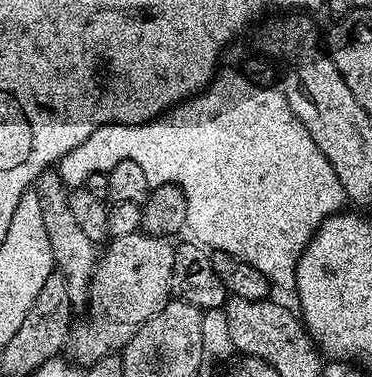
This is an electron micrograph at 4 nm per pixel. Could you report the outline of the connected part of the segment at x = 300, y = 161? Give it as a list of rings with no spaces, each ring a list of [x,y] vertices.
[[[225,69],[216,72],[206,89],[196,93],[193,97],[188,97],[186,101],[176,105],[162,117],[146,121],[144,125],[102,125],[97,127],[97,131],[93,131],[93,135],[89,135],[89,139],[85,139],[85,143],[81,143],[81,147],[73,147],[73,151],[69,151],[59,160],[57,168],[63,184],[67,186],[68,190],[72,190],[80,188],[86,183],[89,175],[117,167],[117,163],[122,161],[138,163],[141,166],[141,171],[145,171],[145,179],[149,179],[151,186],[176,185],[185,191],[187,200],[186,228],[189,233],[191,229],[192,235],[195,236],[192,238],[198,244],[211,251],[228,253],[257,267],[257,271],[261,271],[261,275],[268,277],[276,290],[288,289],[291,291],[295,287],[295,272],[299,257],[305,251],[309,239],[313,239],[313,235],[325,219],[329,219],[333,213],[340,212],[344,208],[347,196],[341,187],[341,179],[337,179],[337,171],[333,171],[329,159],[325,159],[325,155],[321,155],[317,143],[313,143],[313,139],[309,135],[309,131],[305,131],[301,119],[297,119],[297,115],[293,115],[282,88],[254,85],[250,79],[243,76],[242,72],[235,70],[234,73],[231,69]]]

